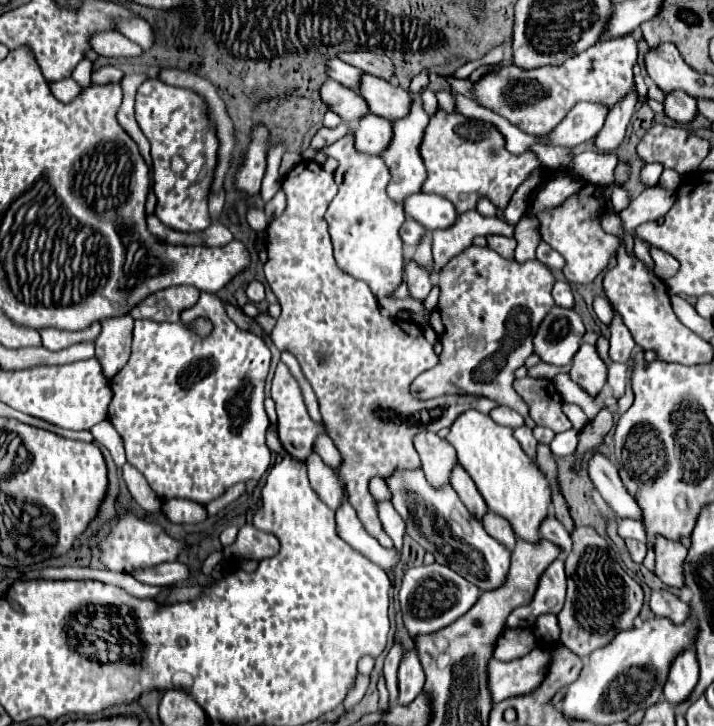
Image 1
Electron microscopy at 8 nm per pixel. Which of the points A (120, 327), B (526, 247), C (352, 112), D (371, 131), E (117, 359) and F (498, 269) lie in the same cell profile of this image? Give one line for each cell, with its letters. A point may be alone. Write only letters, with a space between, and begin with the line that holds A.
A E
B
C
D
F

